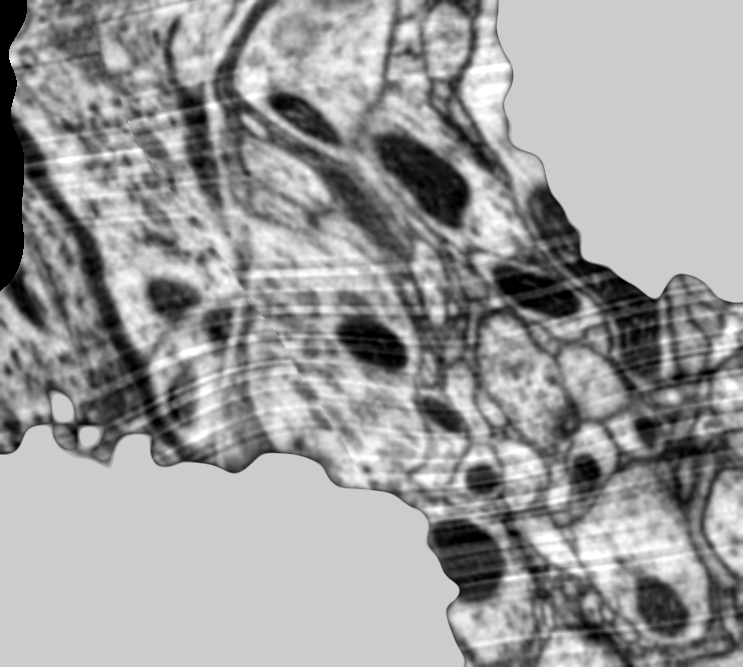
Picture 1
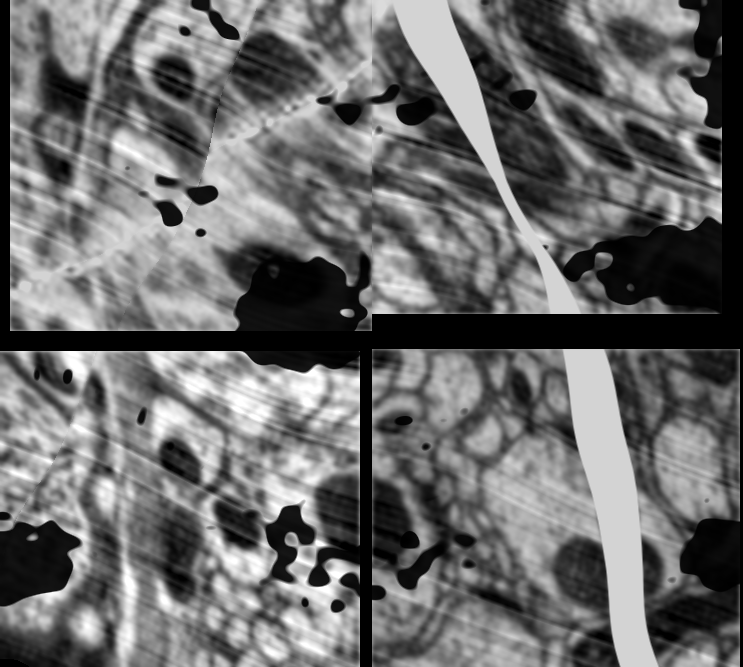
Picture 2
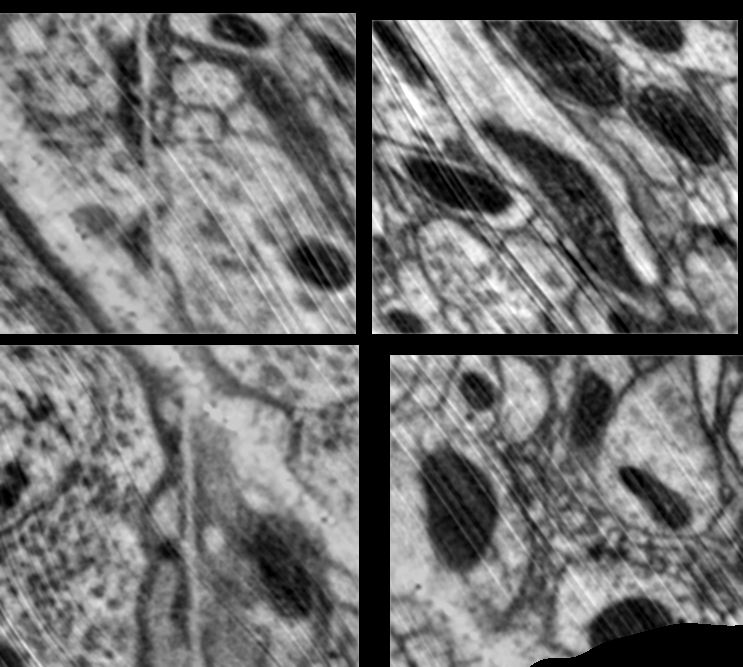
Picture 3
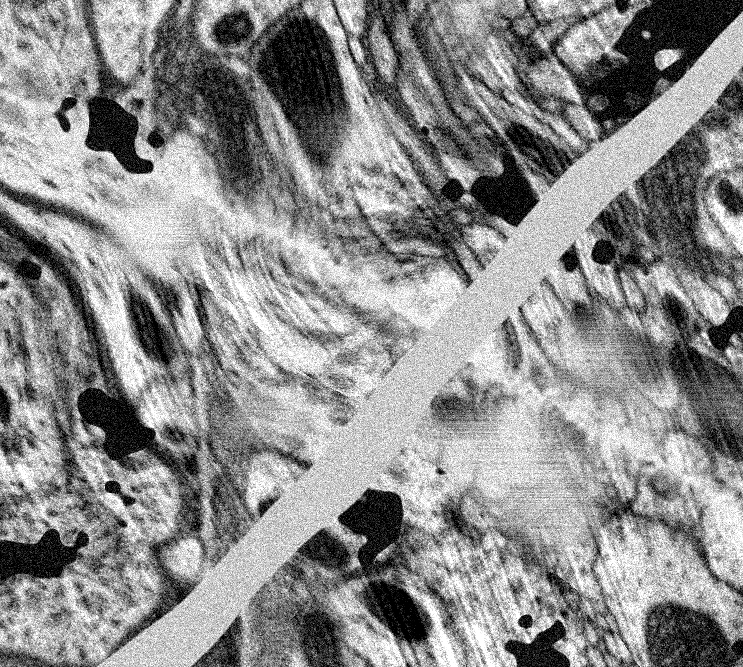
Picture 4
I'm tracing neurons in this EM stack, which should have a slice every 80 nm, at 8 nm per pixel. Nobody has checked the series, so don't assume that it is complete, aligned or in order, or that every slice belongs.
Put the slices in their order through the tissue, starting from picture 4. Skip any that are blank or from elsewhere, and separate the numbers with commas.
4, 2, 1, 3

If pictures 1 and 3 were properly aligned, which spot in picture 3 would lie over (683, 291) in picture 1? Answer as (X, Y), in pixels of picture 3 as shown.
(626, 163)

